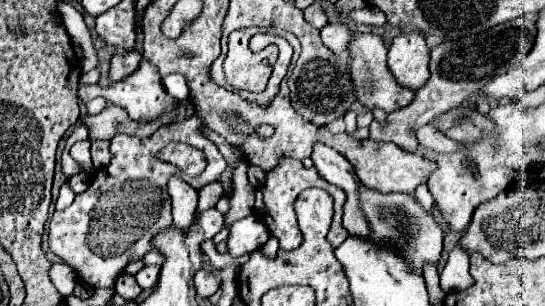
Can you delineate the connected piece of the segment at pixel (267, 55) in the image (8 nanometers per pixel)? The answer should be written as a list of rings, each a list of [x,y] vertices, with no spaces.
[[[244,28],[230,34],[228,56],[224,62],[226,80],[234,88],[262,92],[272,74],[272,64],[276,62],[278,48],[268,46],[262,52],[252,52],[248,40],[258,32],[258,28]]]

